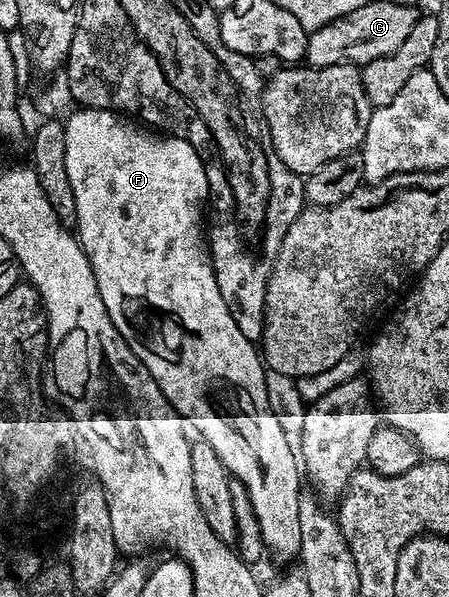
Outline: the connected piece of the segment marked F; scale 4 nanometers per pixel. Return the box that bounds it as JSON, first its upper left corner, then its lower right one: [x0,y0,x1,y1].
[65,109,301,552]

